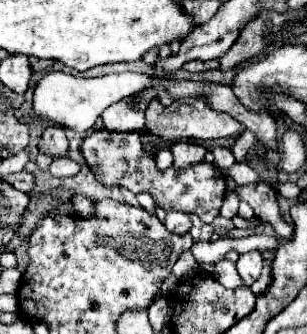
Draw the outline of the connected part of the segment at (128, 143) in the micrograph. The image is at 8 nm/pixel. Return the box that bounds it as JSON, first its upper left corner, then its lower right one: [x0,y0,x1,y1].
[81,132,225,224]

